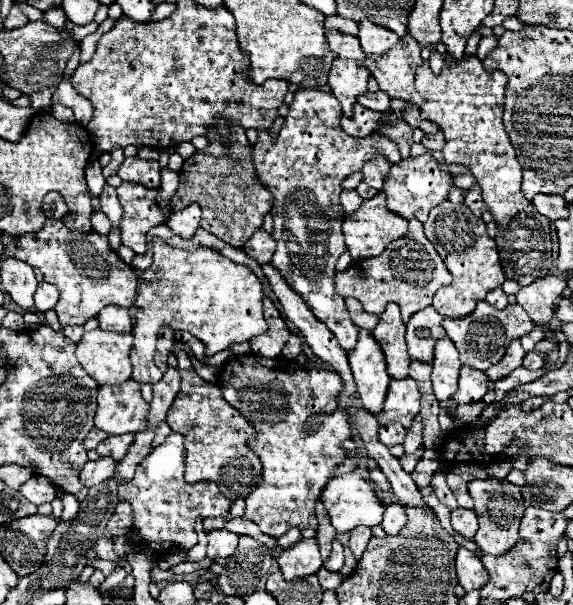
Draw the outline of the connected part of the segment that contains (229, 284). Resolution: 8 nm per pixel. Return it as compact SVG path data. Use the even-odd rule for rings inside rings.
M161 238L153 240L153 248L155 248L153 264L141 274L141 282L139 282L139 290L137 290L137 298L133 306L135 308L133 352L131 352L131 360L133 360L131 378L133 380L137 380L139 384L155 384L159 380L157 376L163 376L157 366L151 366L151 360L155 354L155 338L157 338L159 328L163 326L185 328L187 332L191 332L197 340L205 344L207 356L213 356L225 350L231 342L245 342L267 330L267 322L261 314L263 288L261 288L259 278L247 266L231 262L229 258L225 258L213 248L197 248L193 252L187 252L187 250L165 244Z

